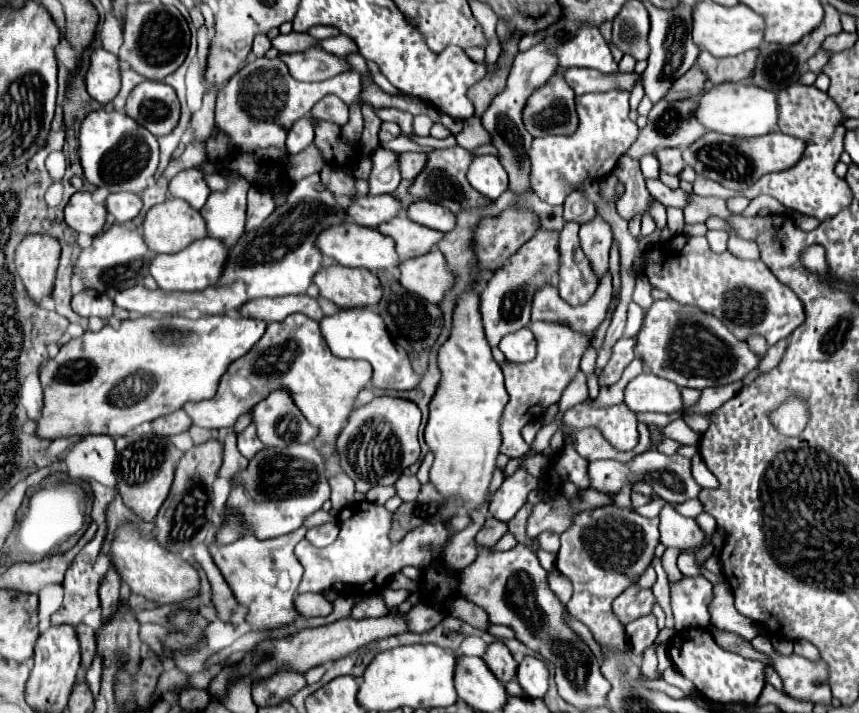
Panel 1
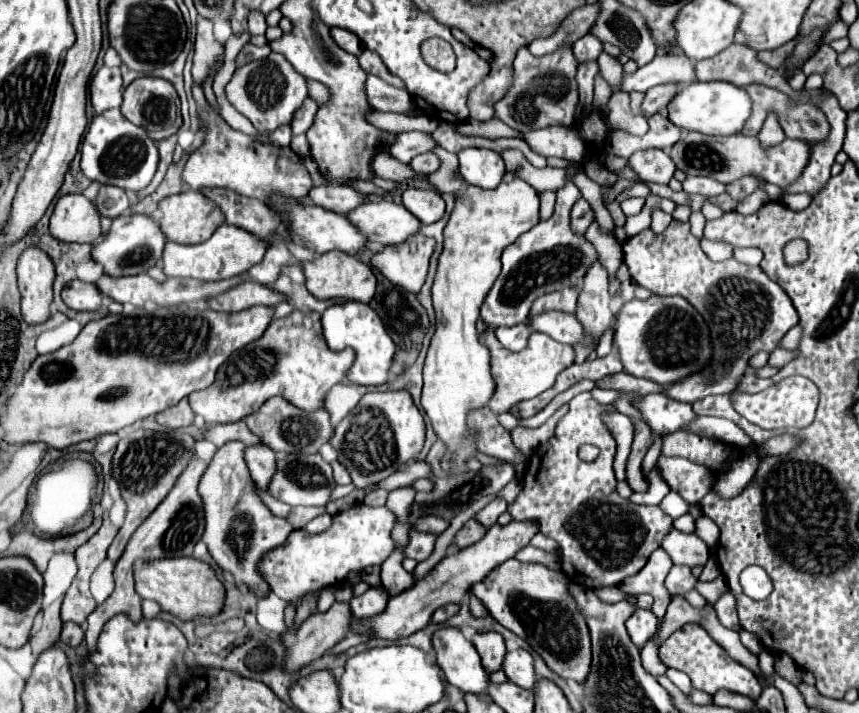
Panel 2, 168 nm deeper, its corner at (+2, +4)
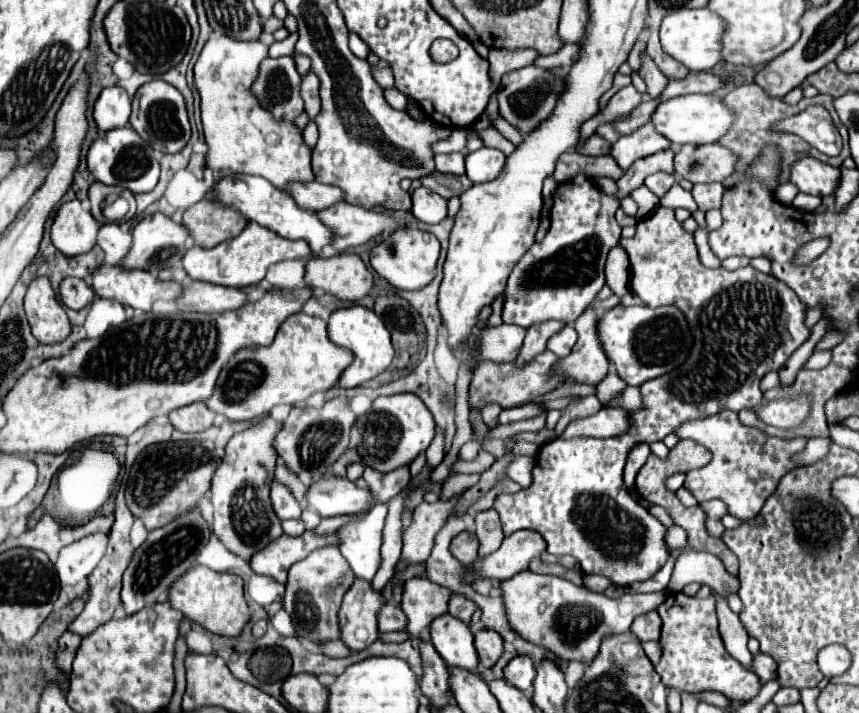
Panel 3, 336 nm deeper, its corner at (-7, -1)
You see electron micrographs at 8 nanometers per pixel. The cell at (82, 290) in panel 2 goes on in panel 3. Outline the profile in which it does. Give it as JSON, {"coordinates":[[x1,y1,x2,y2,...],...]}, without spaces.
{"coordinates":[[77,277,63,279,59,285,59,295,61,295,63,305,69,309,75,309,75,311,83,309,85,305,89,305,95,299,93,289,83,279,77,279]]}

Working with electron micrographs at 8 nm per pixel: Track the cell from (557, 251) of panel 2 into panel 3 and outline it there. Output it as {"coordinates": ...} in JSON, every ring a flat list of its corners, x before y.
{"coordinates":[[583,173,575,175,573,179,559,183,553,193,553,207,551,207,551,227,541,243,535,243,513,267,507,289,505,289,505,305,503,305,503,321,515,323,521,327,531,327,537,321,565,321,571,325,597,297,601,287,605,285,605,259,607,253,619,243,621,227,615,221,615,211,619,209,619,201,613,195,599,191,593,179,585,177]]}

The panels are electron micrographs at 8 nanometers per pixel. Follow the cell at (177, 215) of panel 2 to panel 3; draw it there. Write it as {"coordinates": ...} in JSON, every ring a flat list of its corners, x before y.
{"coordinates":[[205,199,189,207,183,215,183,225,201,247,215,247,231,237,237,237,247,223,249,221,237,209]]}

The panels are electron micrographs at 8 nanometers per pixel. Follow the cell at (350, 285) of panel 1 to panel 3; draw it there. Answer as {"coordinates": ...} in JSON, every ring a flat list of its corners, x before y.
{"coordinates":[[339,253,331,259,311,257,305,265,305,281,311,289,323,289,343,301,357,301,371,293,375,279,359,255]]}

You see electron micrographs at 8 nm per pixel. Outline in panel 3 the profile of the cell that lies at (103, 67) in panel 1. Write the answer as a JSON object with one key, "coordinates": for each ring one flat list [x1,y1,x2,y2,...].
{"coordinates":[[117,85,105,87,93,107,93,119,101,131,125,127,129,123,129,113,131,97]]}

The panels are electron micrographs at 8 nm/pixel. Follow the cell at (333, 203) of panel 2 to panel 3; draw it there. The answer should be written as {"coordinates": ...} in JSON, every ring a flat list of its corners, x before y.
{"coordinates":[[291,181,291,185,287,185,285,191,291,193,291,197,295,197,295,201,303,205,303,209,311,209,311,211,321,211,343,201,341,189,335,189,333,185,323,185,317,181,311,181,311,183]]}

